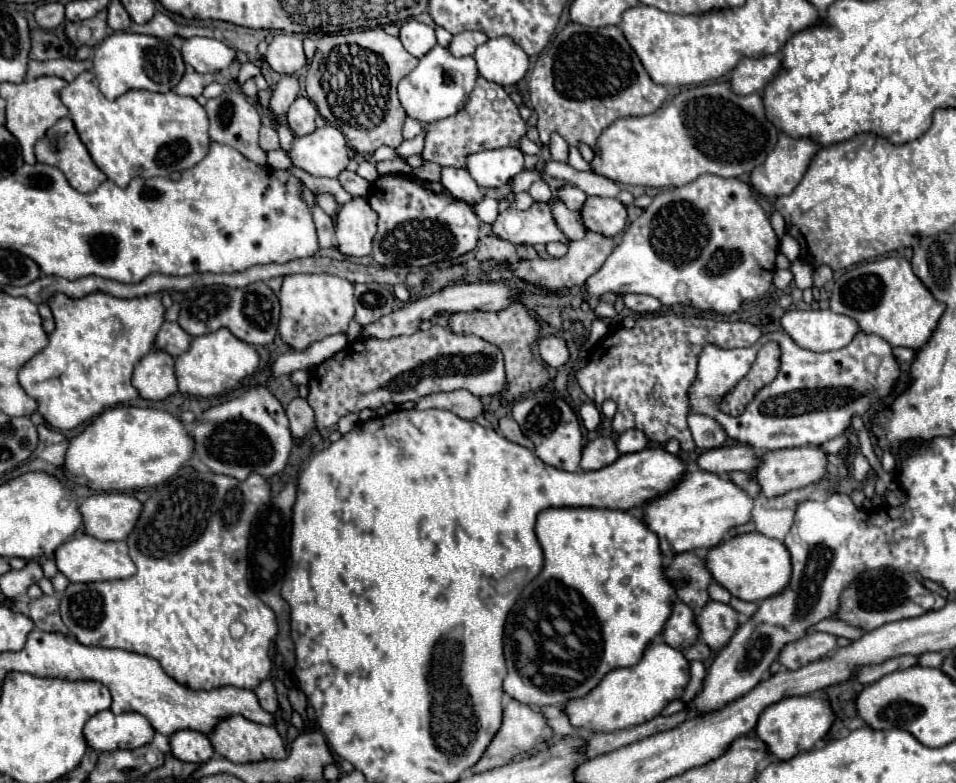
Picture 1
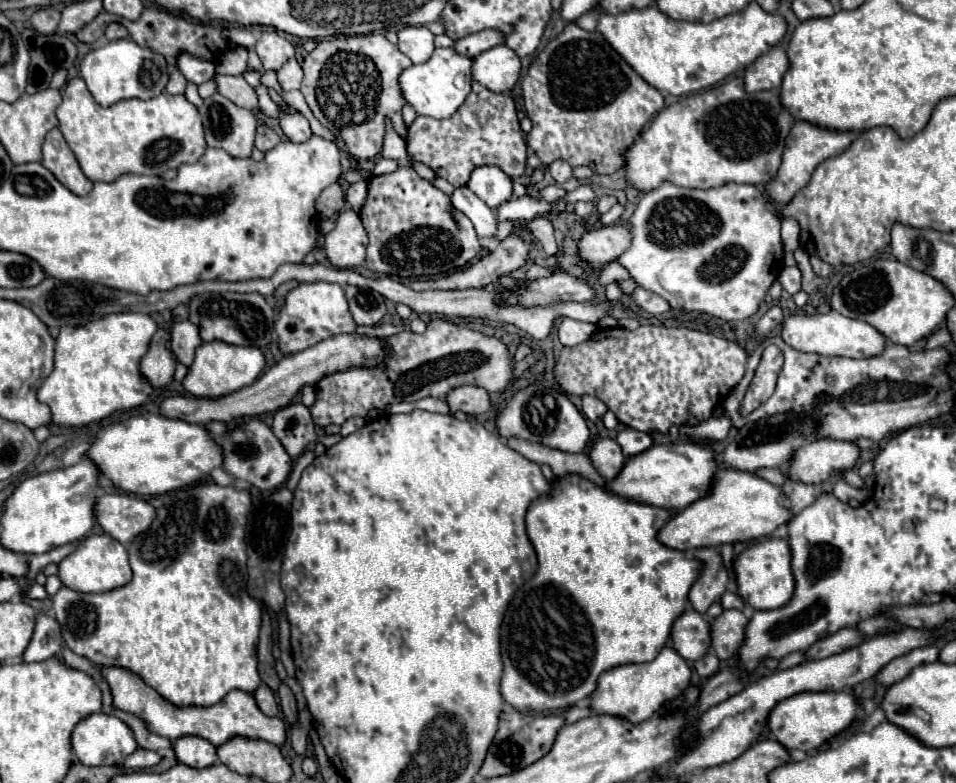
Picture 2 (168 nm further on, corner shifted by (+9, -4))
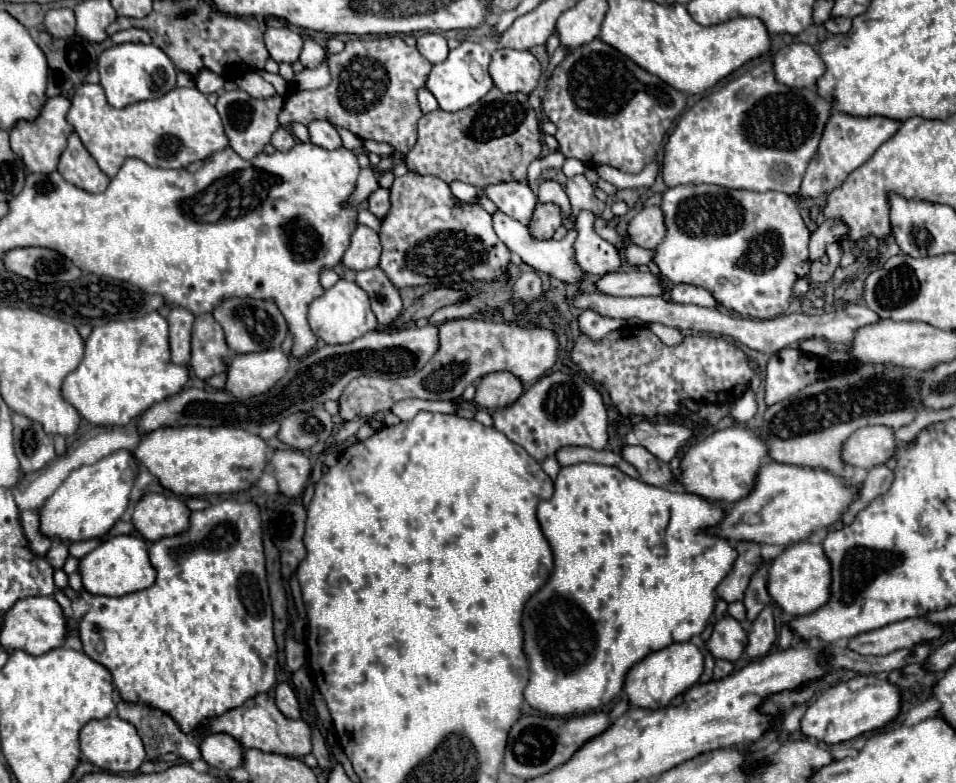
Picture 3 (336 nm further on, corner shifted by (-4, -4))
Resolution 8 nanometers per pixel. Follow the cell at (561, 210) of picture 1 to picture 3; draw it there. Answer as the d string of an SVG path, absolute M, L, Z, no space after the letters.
M574 176L566 182L566 194L570 200L570 220L574 222L582 210L590 210L594 216L604 212L604 202L594 196L594 186L586 180L586 176Z

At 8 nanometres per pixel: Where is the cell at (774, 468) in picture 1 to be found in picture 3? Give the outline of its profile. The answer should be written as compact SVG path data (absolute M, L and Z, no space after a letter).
M864 426L846 442L846 462L860 468L874 468L894 456L896 438L888 426Z

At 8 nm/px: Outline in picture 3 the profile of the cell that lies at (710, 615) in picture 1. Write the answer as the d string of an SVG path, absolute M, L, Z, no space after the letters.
M764 608L760 612L760 616L756 618L756 622L750 626L746 654L750 658L760 658L760 656L764 656L772 648L774 642L776 642L774 614L772 614L772 608Z

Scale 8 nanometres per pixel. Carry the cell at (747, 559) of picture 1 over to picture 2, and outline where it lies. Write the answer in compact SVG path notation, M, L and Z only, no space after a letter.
M763 538L753 542L733 560L733 572L737 580L737 594L755 610L773 610L789 602L793 596L793 574L791 574L791 554L787 540Z

